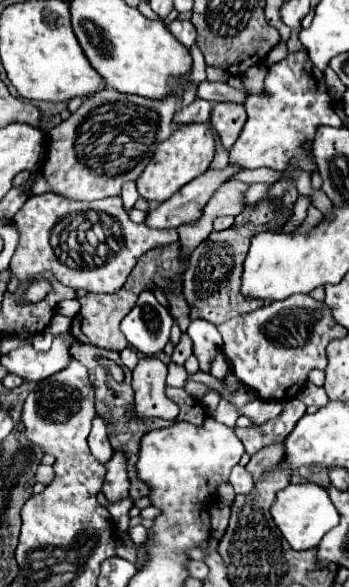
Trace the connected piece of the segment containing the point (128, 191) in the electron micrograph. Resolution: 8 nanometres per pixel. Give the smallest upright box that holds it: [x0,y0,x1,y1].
[121,182,139,210]

